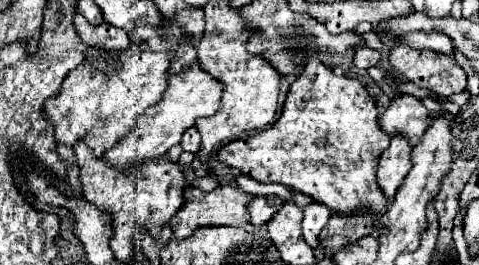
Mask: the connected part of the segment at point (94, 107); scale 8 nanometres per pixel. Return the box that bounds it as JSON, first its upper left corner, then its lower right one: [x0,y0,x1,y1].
[43,23,187,157]

